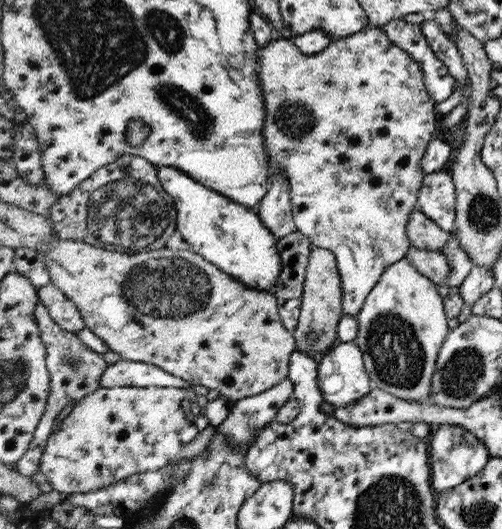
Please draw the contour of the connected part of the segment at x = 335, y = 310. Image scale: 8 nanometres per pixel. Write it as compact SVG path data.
M315 247L310 253L306 278L300 301L300 318L293 335L296 339L296 351L308 353L313 360L323 360L331 347L337 343L337 323L340 323L343 311L343 278L336 263L336 256L332 251Z

